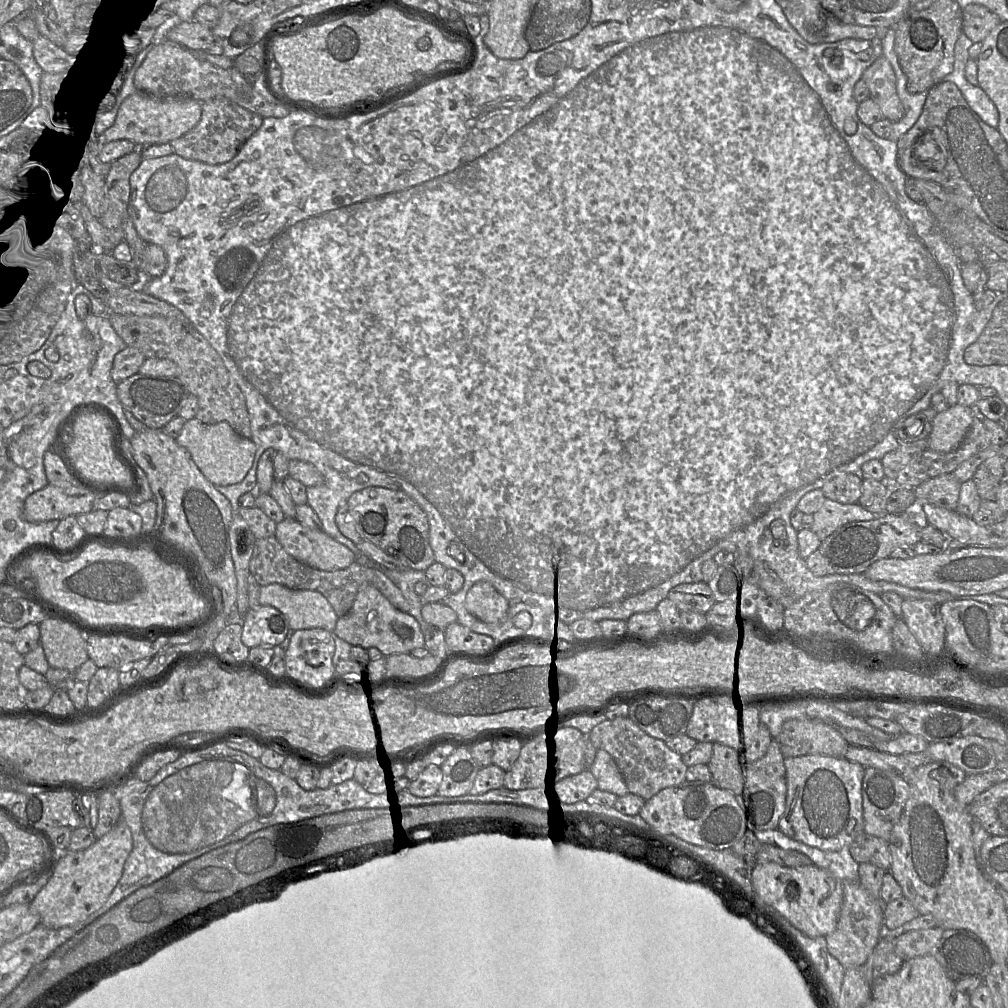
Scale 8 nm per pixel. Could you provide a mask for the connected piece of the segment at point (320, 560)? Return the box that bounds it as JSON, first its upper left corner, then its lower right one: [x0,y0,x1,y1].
[275,517,356,571]

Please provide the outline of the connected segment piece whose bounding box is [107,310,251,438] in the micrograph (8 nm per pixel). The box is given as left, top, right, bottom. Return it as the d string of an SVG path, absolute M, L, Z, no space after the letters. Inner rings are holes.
M110 310L107 318L126 346L137 348L145 358L164 358L177 364L180 379L198 399L195 418L205 424L227 422L240 436L251 438L249 413L242 390L218 352L190 321L177 321L162 316L124 315Z

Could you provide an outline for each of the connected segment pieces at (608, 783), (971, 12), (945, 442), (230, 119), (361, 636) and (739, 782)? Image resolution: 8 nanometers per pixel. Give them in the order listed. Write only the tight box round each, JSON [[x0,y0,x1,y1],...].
[[589,749,629,797],[963,4,1001,43],[927,404,972,452],[170,97,263,165],[334,585,425,654],[707,743,744,797]]

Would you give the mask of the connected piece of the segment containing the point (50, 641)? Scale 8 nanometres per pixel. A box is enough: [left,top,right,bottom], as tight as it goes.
[39,617,89,674]

